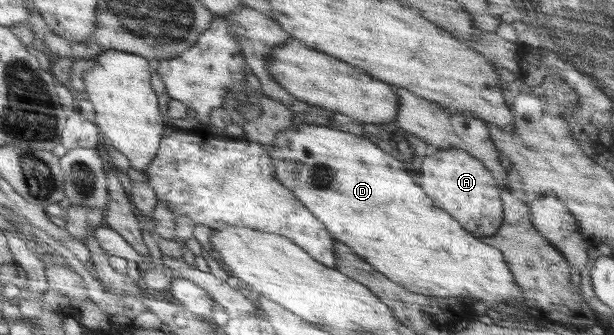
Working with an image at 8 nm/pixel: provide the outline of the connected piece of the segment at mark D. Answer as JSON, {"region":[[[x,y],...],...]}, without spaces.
{"region":[[[303,125],[301,129],[286,129],[280,131],[275,139],[271,143],[273,150],[268,152],[273,162],[273,170],[275,170],[275,178],[279,183],[283,183],[284,187],[293,191],[295,198],[300,201],[311,213],[321,221],[321,224],[325,226],[327,232],[334,237],[336,241],[340,241],[350,247],[355,255],[362,257],[367,263],[371,264],[379,273],[387,276],[387,279],[398,283],[403,286],[407,291],[417,293],[423,296],[429,297],[479,297],[479,299],[473,299],[475,306],[479,309],[485,308],[486,304],[495,305],[508,305],[509,303],[522,303],[523,304],[523,292],[520,291],[520,287],[514,282],[513,274],[509,269],[507,263],[505,263],[504,255],[495,247],[483,243],[480,238],[467,233],[449,213],[443,213],[441,209],[437,209],[433,205],[433,201],[423,193],[423,189],[411,179],[411,175],[403,169],[403,165],[393,159],[391,155],[387,155],[385,151],[381,151],[377,145],[371,145],[371,141],[368,139],[361,139],[361,137],[343,132],[337,129],[329,128],[329,126],[321,125]]]}

